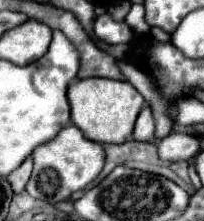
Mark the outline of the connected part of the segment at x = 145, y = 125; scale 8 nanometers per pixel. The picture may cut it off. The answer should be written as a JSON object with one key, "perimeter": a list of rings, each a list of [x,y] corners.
{"perimeter":[[[149,105],[139,113],[137,121],[135,121],[135,131],[133,131],[133,139],[135,141],[145,141],[145,143],[157,143],[159,139],[153,135],[155,131],[155,121],[151,115]]]}

